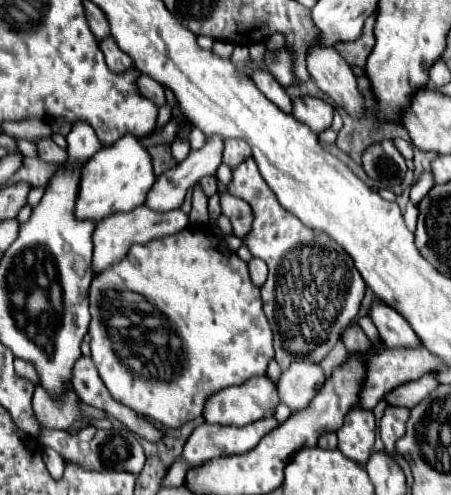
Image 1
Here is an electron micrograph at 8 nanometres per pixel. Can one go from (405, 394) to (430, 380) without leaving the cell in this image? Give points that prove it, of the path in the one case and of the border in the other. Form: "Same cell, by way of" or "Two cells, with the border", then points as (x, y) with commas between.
Same cell, by way of (417, 390)

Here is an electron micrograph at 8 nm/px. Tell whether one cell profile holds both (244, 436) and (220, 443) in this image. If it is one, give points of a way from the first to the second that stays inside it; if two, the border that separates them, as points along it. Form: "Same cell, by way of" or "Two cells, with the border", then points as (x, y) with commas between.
Same cell, by way of (221, 441)

